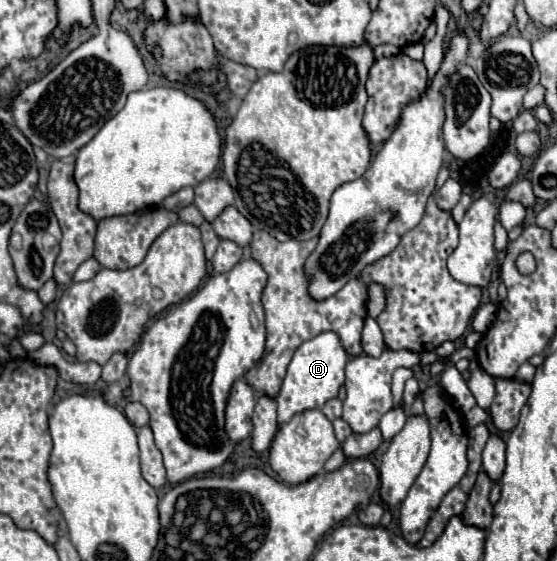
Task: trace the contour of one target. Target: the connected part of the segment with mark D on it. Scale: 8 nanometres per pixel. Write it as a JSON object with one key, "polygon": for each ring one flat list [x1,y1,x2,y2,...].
{"polygon":[[326,331,320,333,308,341,304,341,290,365,288,365,288,373,284,377,282,389,276,395,276,403,278,403,278,423,288,423,292,419,294,413,306,411,306,409,320,409,322,403,326,403,328,399,338,395,338,387,344,385,344,367,348,363,348,355,342,349,336,333]]}

